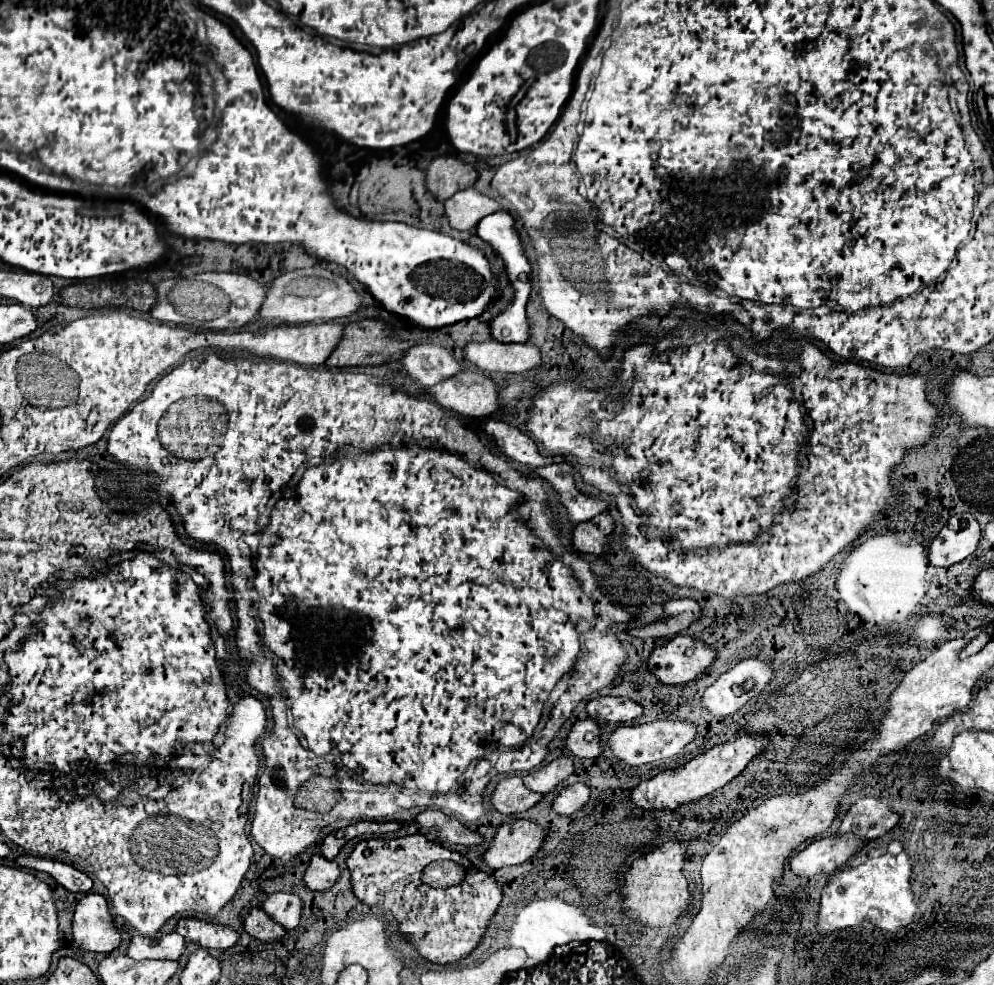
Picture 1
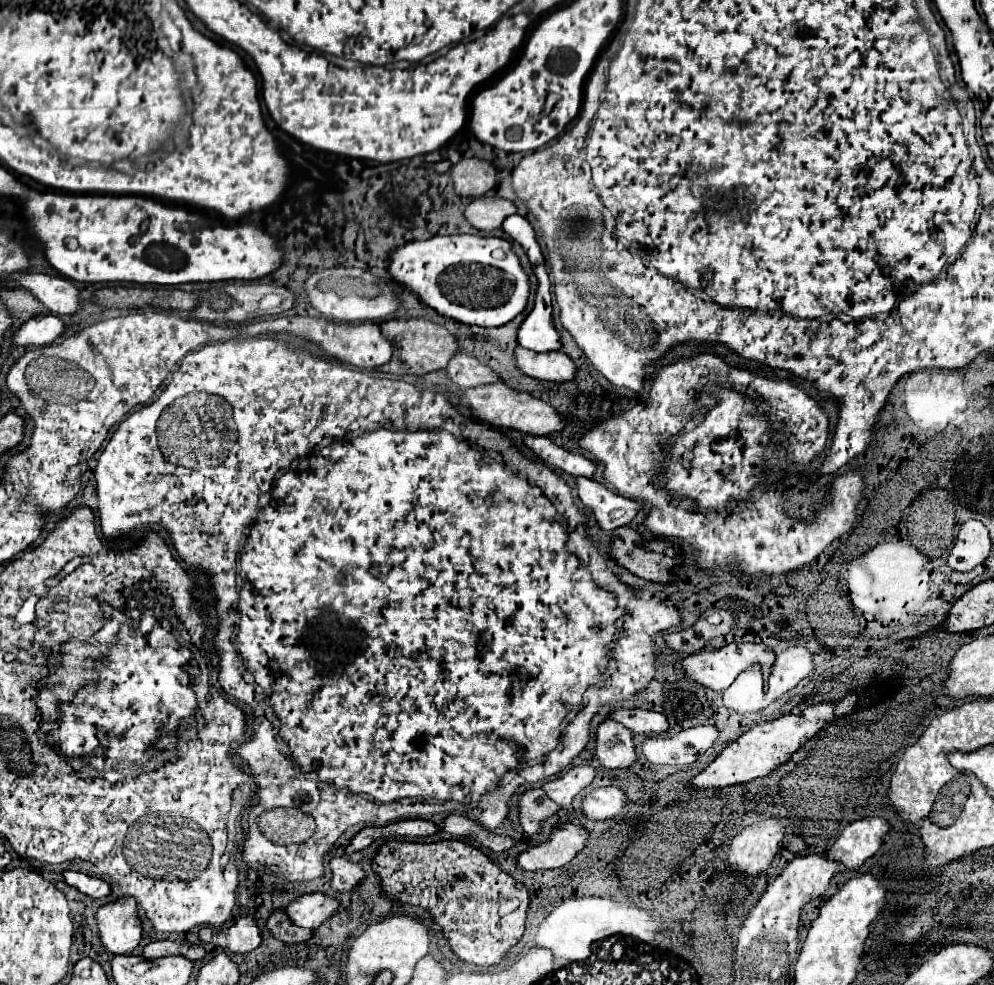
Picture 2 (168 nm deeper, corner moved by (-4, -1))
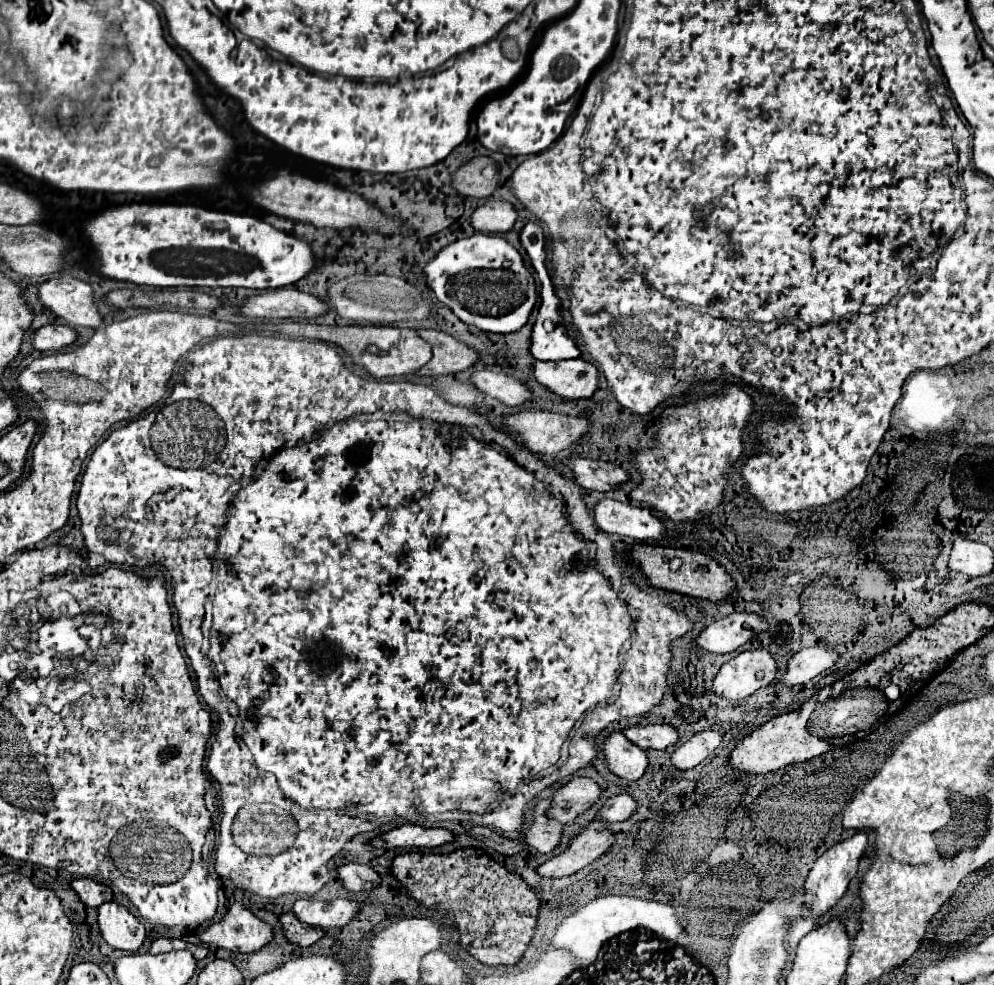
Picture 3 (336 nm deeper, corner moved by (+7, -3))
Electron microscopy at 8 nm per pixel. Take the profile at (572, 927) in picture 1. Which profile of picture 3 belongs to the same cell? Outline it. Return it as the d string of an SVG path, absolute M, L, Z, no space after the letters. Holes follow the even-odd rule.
M608 895L608 897L594 899L592 903L584 905L570 917L562 919L560 927L556 929L556 935L552 939L552 945L556 949L568 949L580 961L592 963L598 957L600 949L612 937L624 933L626 929L638 929L638 927L650 929L658 937L664 937L664 939L676 939L682 931L680 919L670 905L664 905L658 901L648 901L648 899L638 899L638 897L626 897L626 895ZM564 921L566 921L566 927L564 927Z

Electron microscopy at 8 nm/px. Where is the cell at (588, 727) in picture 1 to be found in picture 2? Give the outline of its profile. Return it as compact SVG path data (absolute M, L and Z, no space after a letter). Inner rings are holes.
M603 721L597 727L595 757L605 769L625 769L635 761L633 735L617 721Z

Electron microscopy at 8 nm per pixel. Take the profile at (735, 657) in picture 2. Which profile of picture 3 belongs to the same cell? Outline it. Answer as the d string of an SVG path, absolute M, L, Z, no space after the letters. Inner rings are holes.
M766 649L742 651L722 665L714 677L714 693L726 699L746 699L776 677L776 663Z

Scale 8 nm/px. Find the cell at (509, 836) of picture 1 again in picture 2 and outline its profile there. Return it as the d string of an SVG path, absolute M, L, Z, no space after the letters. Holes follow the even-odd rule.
M561 823L553 827L549 841L527 847L517 855L517 865L527 871L553 869L569 863L587 843L587 831L575 823Z

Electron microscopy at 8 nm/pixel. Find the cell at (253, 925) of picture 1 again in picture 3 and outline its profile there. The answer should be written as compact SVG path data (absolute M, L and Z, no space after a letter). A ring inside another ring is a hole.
M284 913L280 917L280 923L284 925L284 933L290 943L298 943L300 947L314 945L320 937L324 937L324 929L310 927L308 923L302 923L294 913Z

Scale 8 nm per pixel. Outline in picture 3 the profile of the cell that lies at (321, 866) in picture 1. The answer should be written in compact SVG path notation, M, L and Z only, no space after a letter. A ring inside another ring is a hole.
M348 863L338 869L338 877L342 879L344 887L348 891L370 891L374 885L380 885L380 875L370 867L370 865L360 865L360 863Z

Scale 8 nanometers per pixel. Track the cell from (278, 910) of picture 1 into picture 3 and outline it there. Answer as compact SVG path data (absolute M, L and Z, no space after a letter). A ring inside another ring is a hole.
M298 899L292 911L300 921L328 931L328 929L346 927L360 911L360 905L350 899L336 899L330 905L316 899Z

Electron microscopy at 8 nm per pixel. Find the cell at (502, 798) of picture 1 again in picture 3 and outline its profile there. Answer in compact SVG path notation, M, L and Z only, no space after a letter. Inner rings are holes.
M540 801L534 809L534 825L526 831L526 843L534 847L538 853L550 853L560 845L564 825L556 819L550 819L546 811L550 809L550 801Z

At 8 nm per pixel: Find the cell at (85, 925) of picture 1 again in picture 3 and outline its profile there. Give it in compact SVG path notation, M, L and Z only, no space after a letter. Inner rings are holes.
M104 903L98 909L100 933L108 945L122 951L136 951L146 939L146 927L120 903Z

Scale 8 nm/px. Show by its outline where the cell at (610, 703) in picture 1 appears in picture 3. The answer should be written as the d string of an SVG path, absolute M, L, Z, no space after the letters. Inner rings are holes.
M636 725L630 741L642 749L658 749L666 751L678 741L678 731L672 725Z

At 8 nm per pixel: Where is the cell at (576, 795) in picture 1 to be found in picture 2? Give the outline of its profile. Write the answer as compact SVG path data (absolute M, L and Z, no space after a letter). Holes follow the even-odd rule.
M597 787L581 799L581 811L589 819L611 819L619 815L625 793L617 787Z

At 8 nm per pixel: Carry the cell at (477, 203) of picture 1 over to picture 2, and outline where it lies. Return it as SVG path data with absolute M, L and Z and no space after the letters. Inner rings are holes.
M477 197L471 203L467 203L463 215L465 219L479 231L493 231L499 229L503 219L513 215L517 207L501 197Z

